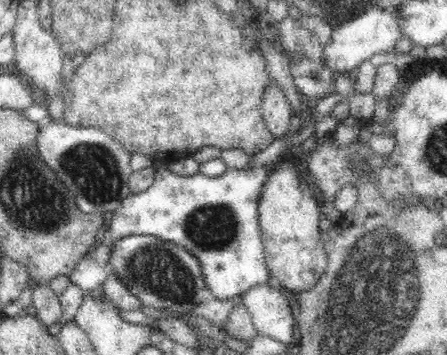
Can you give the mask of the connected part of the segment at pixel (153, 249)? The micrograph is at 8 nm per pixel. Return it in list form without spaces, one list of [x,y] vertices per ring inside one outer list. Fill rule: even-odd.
[[[133,235],[121,239],[112,247],[112,253],[108,255],[109,273],[114,272],[118,278],[140,298],[142,306],[167,309],[189,313],[202,302],[210,299],[209,288],[206,285],[205,276],[202,275],[202,266],[197,256],[181,244],[167,242],[151,235]]]

